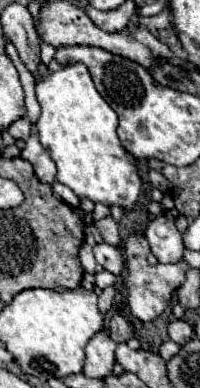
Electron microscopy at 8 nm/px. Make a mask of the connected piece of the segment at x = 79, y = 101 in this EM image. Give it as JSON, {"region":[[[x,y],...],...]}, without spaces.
{"region":[[[74,63],[62,71],[50,73],[36,85],[36,97],[42,107],[36,131],[42,147],[56,163],[56,181],[70,187],[80,199],[132,209],[138,203],[142,179],[134,159],[122,147],[116,129],[118,115],[96,91],[88,69]]]}

